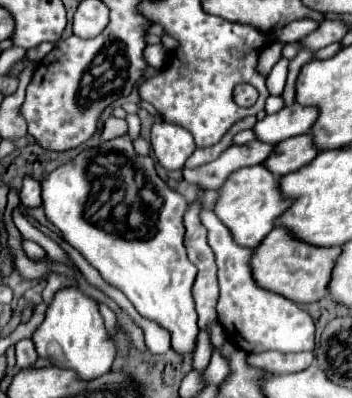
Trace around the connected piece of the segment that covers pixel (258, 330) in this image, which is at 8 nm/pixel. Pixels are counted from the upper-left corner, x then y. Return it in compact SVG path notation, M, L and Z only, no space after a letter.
M206 190L203 196L203 208L199 210L199 220L207 228L207 242L213 248L215 262L219 268L219 302L217 316L219 324L227 334L227 342L235 348L245 350L247 354L261 354L267 350L277 352L303 352L313 350L315 346L315 324L311 316L301 310L295 302L277 296L259 288L251 276L249 258L253 250L237 246L229 234L229 230L215 218L211 212L217 201L216 190Z

